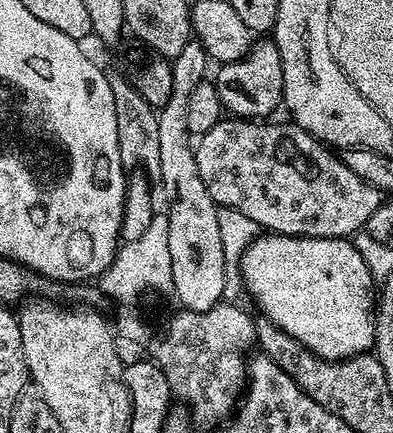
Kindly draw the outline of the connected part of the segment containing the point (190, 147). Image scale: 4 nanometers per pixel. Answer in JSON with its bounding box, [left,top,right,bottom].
[157,39,227,253]

